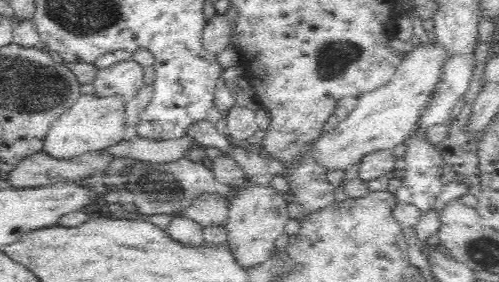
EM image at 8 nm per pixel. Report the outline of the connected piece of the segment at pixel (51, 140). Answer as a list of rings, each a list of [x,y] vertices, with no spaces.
[[[120,94],[82,95],[69,107],[47,131],[44,144],[46,153],[54,157],[78,157],[80,154],[96,149],[106,149],[123,139],[124,126],[127,124],[126,104],[128,99]]]

